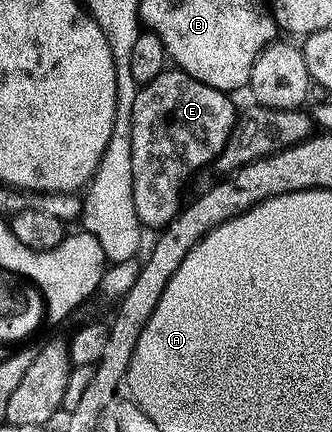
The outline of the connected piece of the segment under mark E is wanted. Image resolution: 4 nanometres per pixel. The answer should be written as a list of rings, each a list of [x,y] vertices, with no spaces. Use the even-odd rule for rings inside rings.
[[[176,68],[166,69],[158,79],[138,91],[132,116],[132,180],[136,212],[142,227],[155,230],[168,227],[183,206],[179,190],[181,180],[191,177],[204,166],[205,169],[212,167],[223,148],[227,148],[227,140],[231,140],[239,117],[239,106],[229,98],[232,97],[226,91],[211,88]]]

